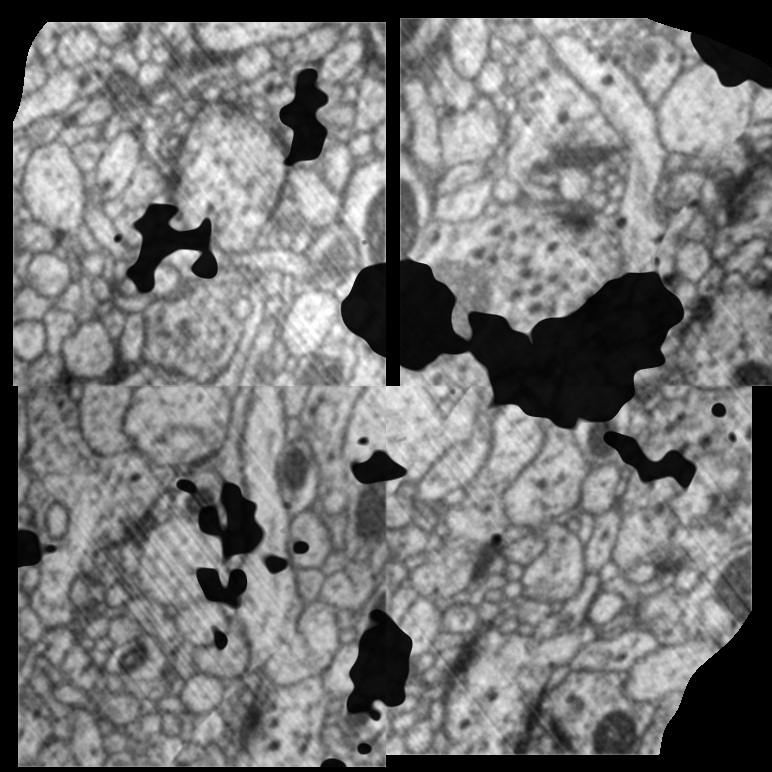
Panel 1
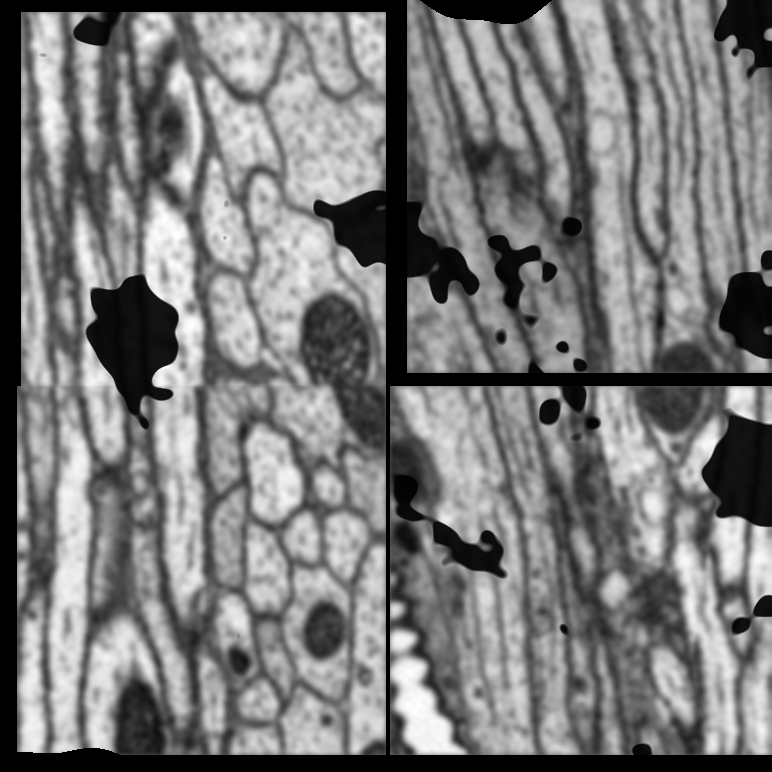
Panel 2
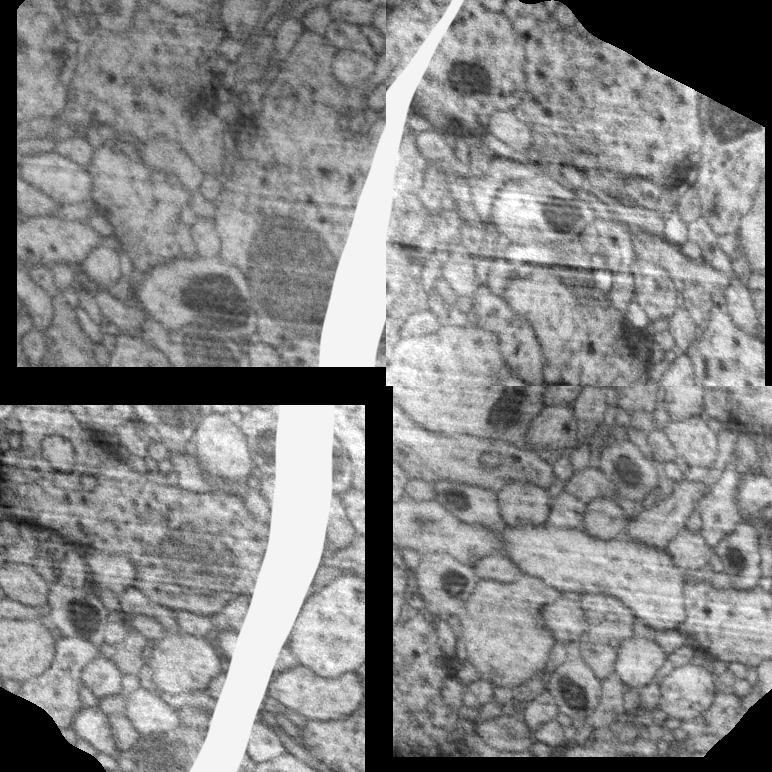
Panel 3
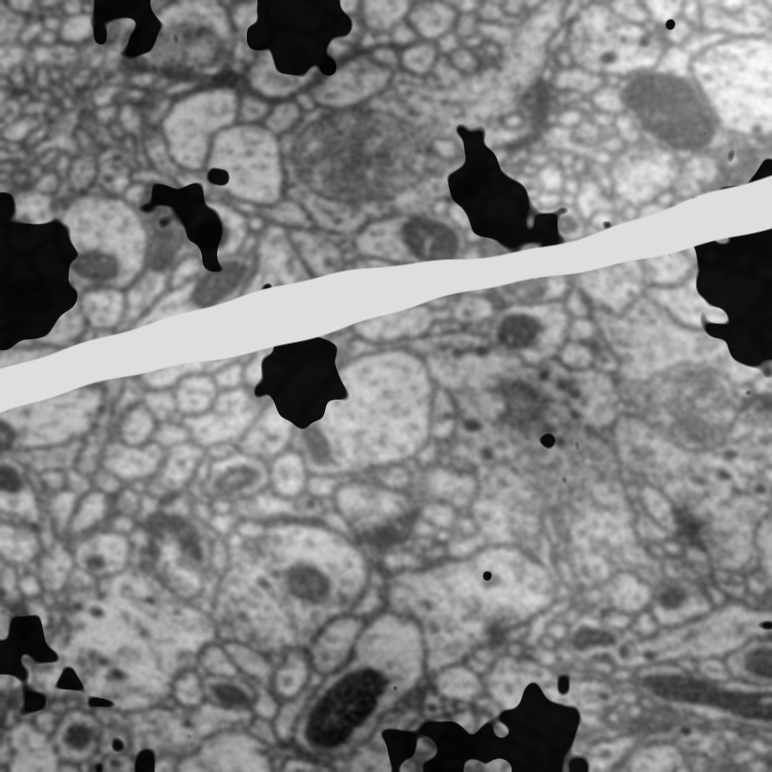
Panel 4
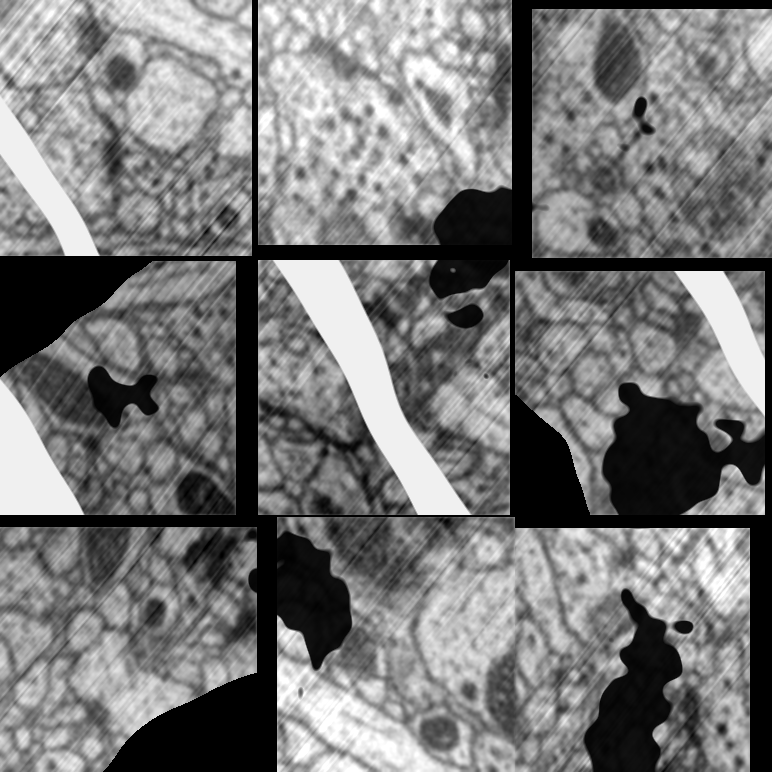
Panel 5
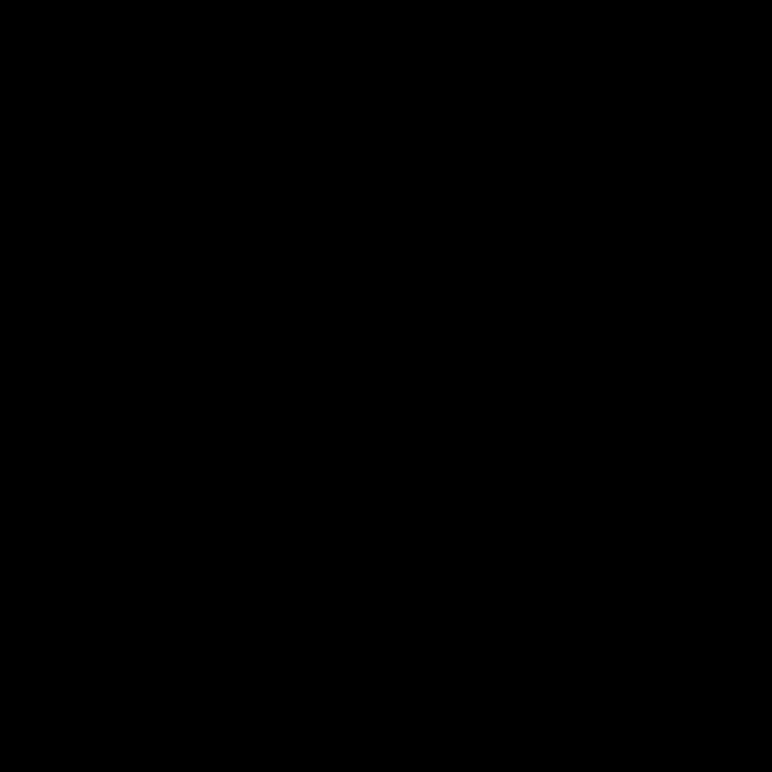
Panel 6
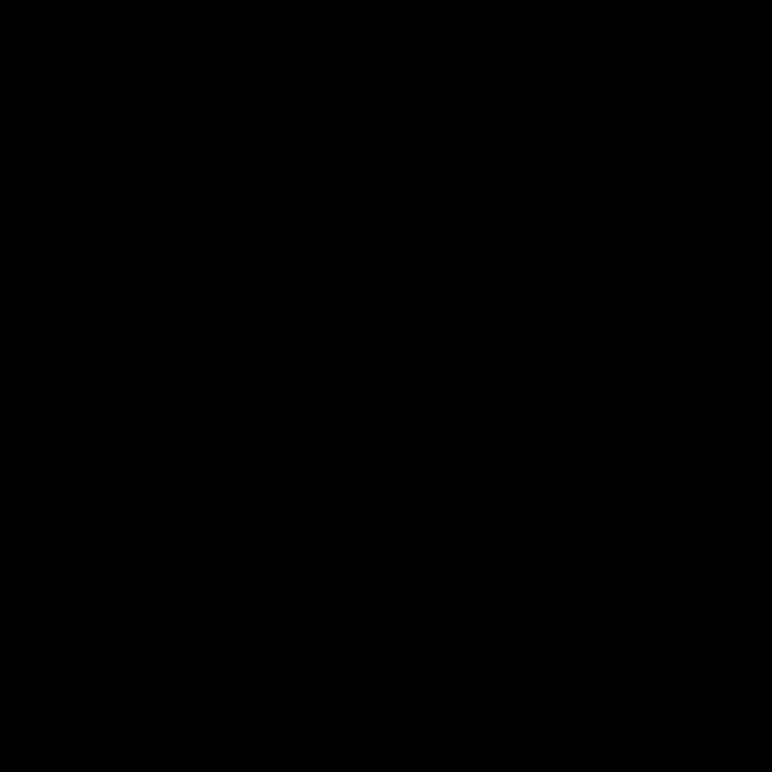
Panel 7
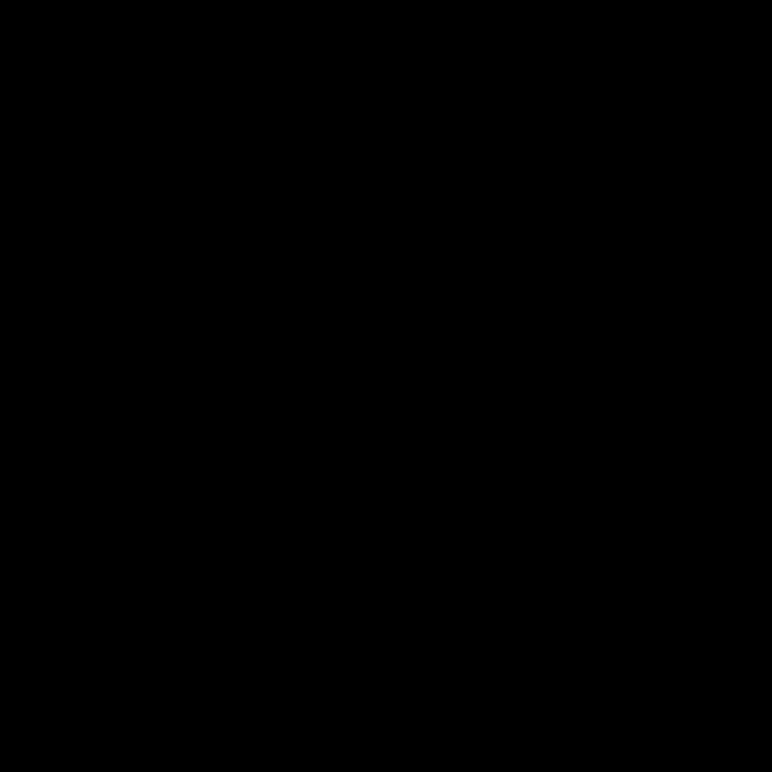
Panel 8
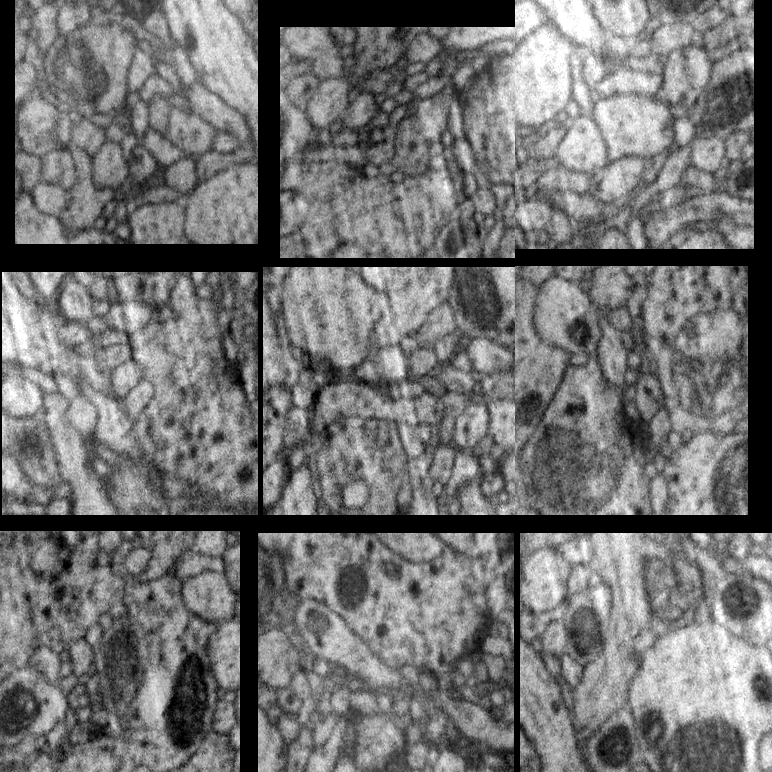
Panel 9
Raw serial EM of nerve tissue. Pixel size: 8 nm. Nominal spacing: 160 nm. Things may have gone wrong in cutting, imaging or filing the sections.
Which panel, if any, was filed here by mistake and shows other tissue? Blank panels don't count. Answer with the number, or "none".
2

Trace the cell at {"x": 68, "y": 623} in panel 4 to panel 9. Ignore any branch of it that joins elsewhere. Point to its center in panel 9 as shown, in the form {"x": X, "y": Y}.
{"x": 426, "y": 118}

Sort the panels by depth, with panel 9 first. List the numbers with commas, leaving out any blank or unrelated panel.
9, 5, 1, 3, 4

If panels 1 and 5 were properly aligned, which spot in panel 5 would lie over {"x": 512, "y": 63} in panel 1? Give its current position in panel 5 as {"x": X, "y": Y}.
{"x": 152, "y": 333}

